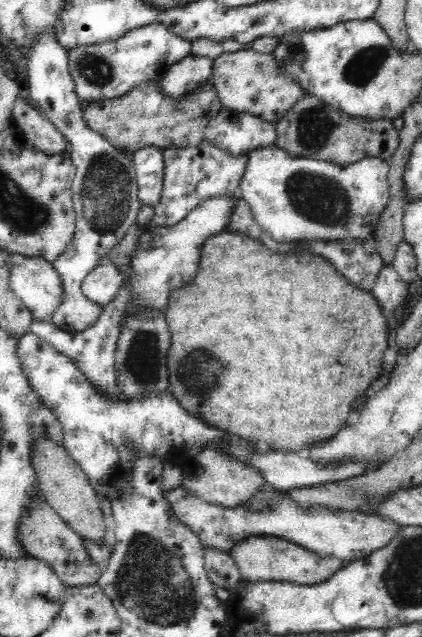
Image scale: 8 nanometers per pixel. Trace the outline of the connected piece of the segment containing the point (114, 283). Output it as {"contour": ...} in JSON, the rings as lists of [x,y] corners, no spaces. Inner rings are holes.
{"contour":[[[108,260],[101,261],[82,281],[83,295],[104,308],[114,300],[123,281],[122,273]]]}

